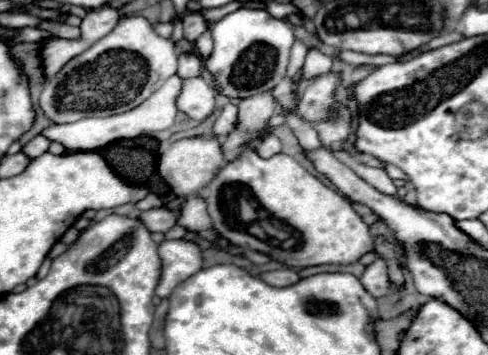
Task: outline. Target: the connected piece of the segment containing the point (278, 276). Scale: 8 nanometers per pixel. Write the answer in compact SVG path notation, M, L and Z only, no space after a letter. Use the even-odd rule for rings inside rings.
M279 269L279 271L267 271L267 273L261 273L261 279L269 285L275 285L275 287L289 287L289 285L295 285L297 281L301 281L299 273L293 271L293 269Z

